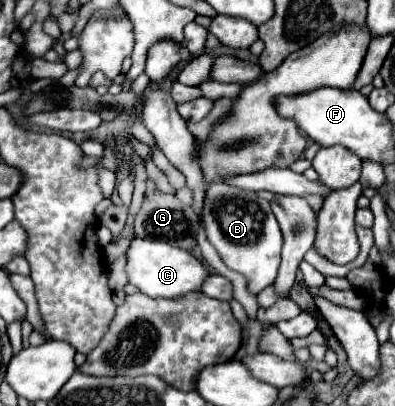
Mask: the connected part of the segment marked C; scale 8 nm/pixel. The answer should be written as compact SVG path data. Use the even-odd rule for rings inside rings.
M135 238L127 250L129 282L133 286L137 286L139 292L143 292L151 298L179 298L189 292L199 292L203 282L209 278L209 274L211 272L203 266L203 262L199 258L195 258L187 250L181 250L167 242Z

